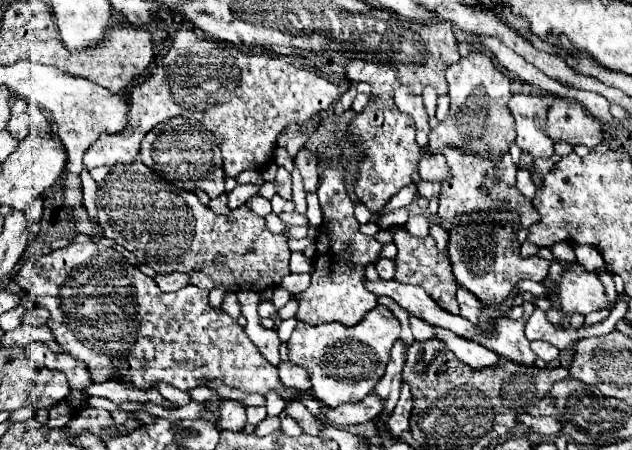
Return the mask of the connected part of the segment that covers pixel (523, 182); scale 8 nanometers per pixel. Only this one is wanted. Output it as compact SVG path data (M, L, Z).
M524 168L518 170L518 190L520 190L528 200L532 200L534 194L536 194L536 186L534 186L534 182L532 182L532 178L530 178L530 172L524 170Z

